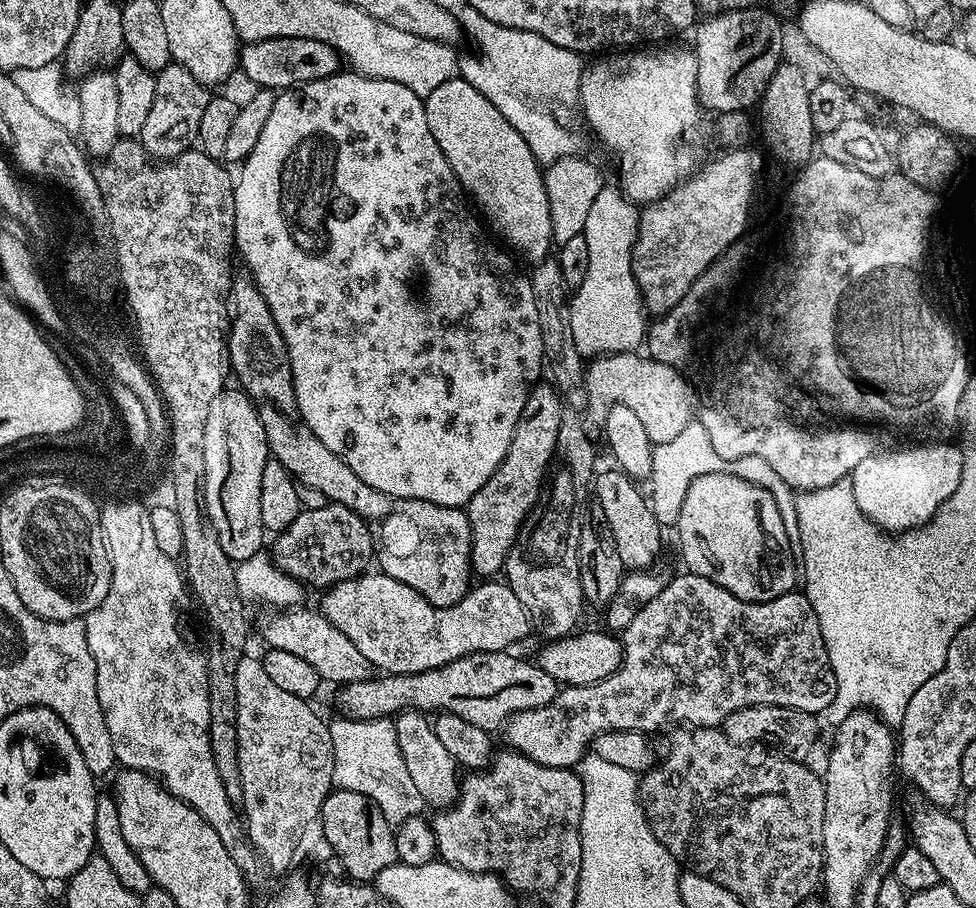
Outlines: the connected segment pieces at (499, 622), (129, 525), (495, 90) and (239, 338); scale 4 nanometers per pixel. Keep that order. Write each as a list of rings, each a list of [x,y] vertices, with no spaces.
[[[369,570],[363,576],[355,576],[352,580],[338,582],[323,593],[324,601],[318,604],[319,611],[335,628],[342,630],[354,646],[358,646],[362,658],[373,669],[381,668],[384,674],[401,676],[402,674],[418,674],[426,670],[441,668],[463,656],[479,652],[502,652],[511,649],[527,632],[530,632],[530,621],[522,602],[510,590],[507,583],[480,582],[480,585],[469,587],[468,593],[454,606],[435,608],[426,598],[402,582],[384,575],[379,570]]]
[[[136,498],[109,500],[108,505],[100,508],[100,529],[112,567],[110,590],[104,601],[83,617],[83,621],[86,642],[90,646],[90,654],[94,654],[98,702],[106,718],[106,730],[110,730],[110,742],[114,742],[117,765],[155,776],[169,794],[198,810],[205,822],[220,835],[226,854],[234,858],[234,866],[238,866],[245,880],[253,889],[260,888],[270,879],[270,873],[255,846],[248,840],[241,813],[226,794],[222,778],[218,778],[218,766],[214,766],[214,754],[210,750],[208,671],[204,658],[184,641],[180,633],[180,612],[176,607],[186,596],[181,565],[173,557],[162,554],[154,539],[149,505],[139,504]]]
[[[467,6],[461,8],[458,15],[463,31],[467,39],[469,36],[476,43],[480,53],[459,57],[459,79],[470,82],[478,94],[490,98],[498,114],[522,134],[526,146],[530,146],[541,165],[577,155],[576,136],[566,125],[556,121],[555,108],[556,104],[571,96],[573,99],[579,93],[581,57],[562,46],[554,46],[554,42],[541,40],[538,34],[495,24],[478,14],[478,10]]]
[[[237,275],[233,279],[232,290],[228,293],[228,364],[231,375],[232,372],[236,375],[235,383],[247,392],[253,401],[279,408],[285,414],[295,413],[296,395],[284,339],[274,322],[272,311],[256,289],[256,281],[244,276]]]

